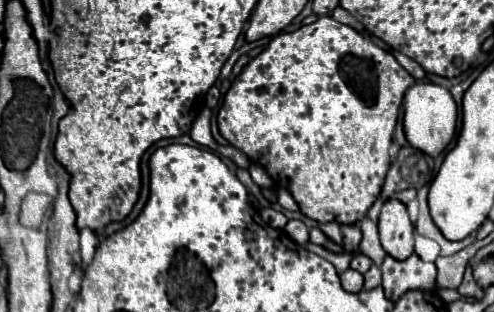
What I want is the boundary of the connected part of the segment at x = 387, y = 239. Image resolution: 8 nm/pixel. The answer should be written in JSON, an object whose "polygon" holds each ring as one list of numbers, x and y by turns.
{"polygon":[[390,199,382,205,378,231,380,243,390,257,404,261,414,253,414,227,406,207,398,199]]}

